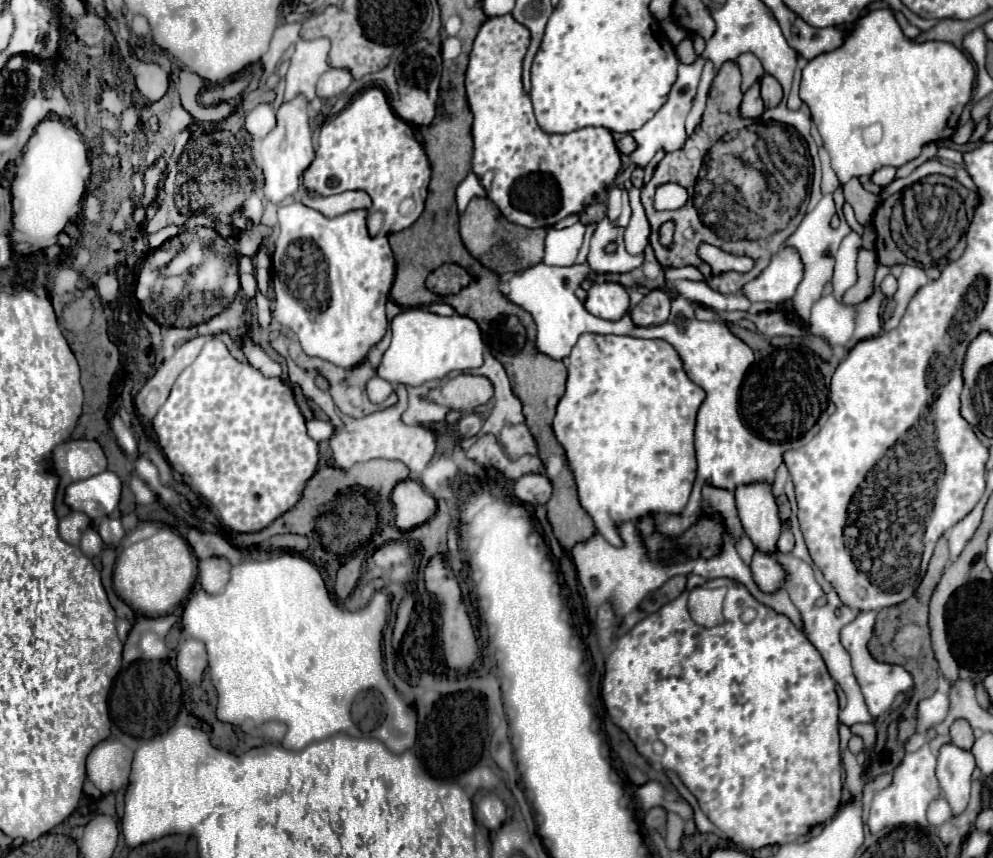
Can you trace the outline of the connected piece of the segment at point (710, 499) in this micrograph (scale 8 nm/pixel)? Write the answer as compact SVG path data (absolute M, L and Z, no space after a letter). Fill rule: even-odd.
M706 483L702 489L702 499L708 503L708 511L720 511L720 515L724 515L724 519L728 519L728 527L732 527L730 537L738 539L742 533L742 525L740 525L740 519L736 513L734 493L730 489L722 489L722 487L714 487L714 485Z

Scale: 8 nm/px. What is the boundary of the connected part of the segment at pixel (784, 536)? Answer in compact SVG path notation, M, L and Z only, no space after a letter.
M784 529L784 531L780 533L780 537L778 537L776 549L782 551L782 553L788 553L788 551L792 551L792 547L794 547L794 537L792 537L792 533L790 533L788 529Z

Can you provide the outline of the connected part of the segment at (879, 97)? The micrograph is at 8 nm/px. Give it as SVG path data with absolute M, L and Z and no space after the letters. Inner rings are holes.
M876 9L854 23L838 49L820 53L808 61L802 69L800 99L808 105L812 121L822 135L824 149L830 153L832 169L844 185L852 177L872 175L880 167L900 167L910 159L916 159L926 143L950 139L958 127L964 105L972 97L974 77L972 63L952 43L912 43L898 27L892 9ZM874 125L882 127L882 137L870 141L866 131Z

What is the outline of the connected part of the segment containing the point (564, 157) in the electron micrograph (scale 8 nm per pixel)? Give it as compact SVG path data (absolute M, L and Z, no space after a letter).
M512 15L490 17L482 23L474 49L470 53L470 63L466 71L466 97L470 111L474 115L472 137L474 137L474 157L471 170L476 175L494 171L492 189L488 199L498 205L502 215L524 227L550 227L568 215L574 215L592 201L596 193L610 187L622 169L620 151L614 145L612 133L604 127L584 127L572 133L546 133L540 129L530 97L522 89L522 59L530 45L530 31L522 27Z

